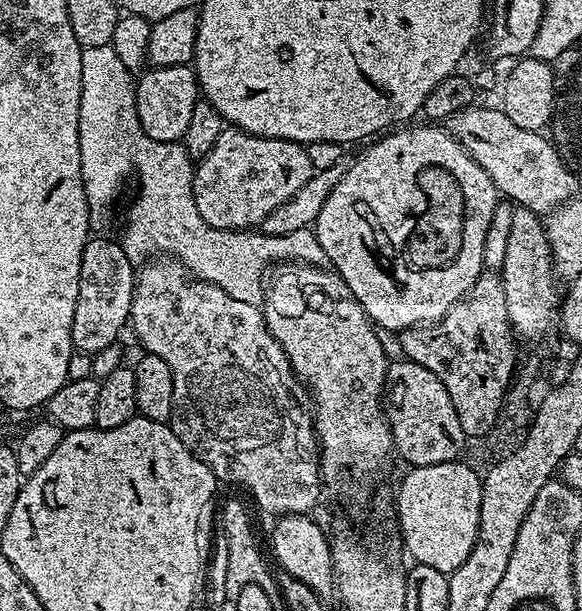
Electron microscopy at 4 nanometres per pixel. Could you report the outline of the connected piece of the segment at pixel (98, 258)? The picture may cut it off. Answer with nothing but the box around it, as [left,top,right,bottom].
[72,237,136,354]

